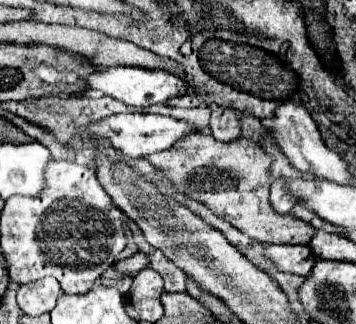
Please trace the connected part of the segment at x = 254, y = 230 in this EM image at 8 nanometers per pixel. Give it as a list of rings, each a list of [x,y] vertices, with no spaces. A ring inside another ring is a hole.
[[[191,133],[191,135],[185,135],[179,141],[175,141],[175,145],[171,149],[151,153],[145,159],[151,161],[165,175],[165,179],[171,181],[171,185],[177,191],[185,191],[185,195],[189,199],[203,203],[217,217],[229,221],[235,229],[239,229],[241,233],[245,233],[247,237],[251,237],[259,243],[307,245],[307,239],[311,239],[311,235],[315,233],[315,229],[311,225],[295,219],[293,215],[277,215],[275,211],[271,211],[271,205],[269,205],[269,181],[271,181],[269,179],[269,165],[271,165],[271,159],[253,141],[237,139],[231,143],[219,143],[209,133]]]

